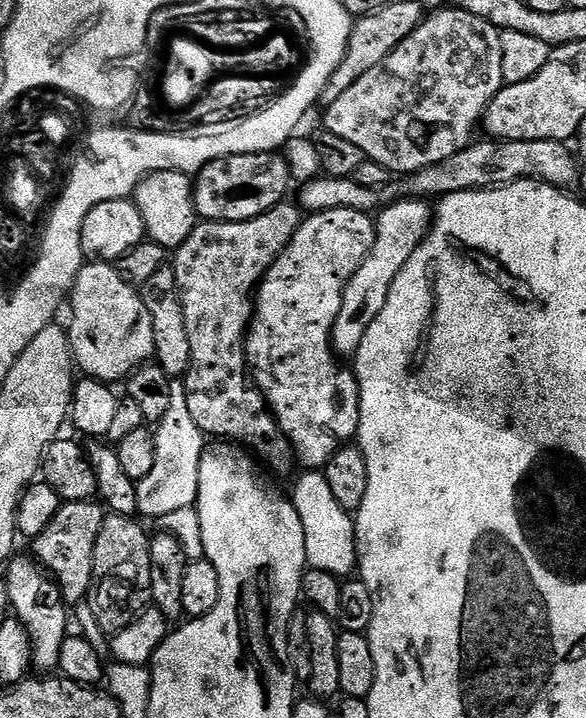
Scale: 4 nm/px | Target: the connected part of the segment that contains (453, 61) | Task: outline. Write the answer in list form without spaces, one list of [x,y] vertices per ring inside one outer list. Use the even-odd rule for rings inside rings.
[[[445,6],[445,8],[438,9],[437,12],[429,11],[424,19],[417,24],[416,29],[387,58],[378,62],[378,66],[374,66],[374,70],[362,74],[362,78],[358,78],[358,82],[354,82],[354,86],[350,86],[350,90],[346,90],[346,94],[342,94],[342,98],[338,98],[338,102],[329,104],[323,109],[323,131],[338,134],[338,138],[347,138],[349,142],[354,142],[354,146],[358,146],[358,150],[362,150],[367,159],[378,162],[393,174],[421,172],[426,166],[434,166],[438,162],[446,162],[446,158],[454,158],[454,154],[458,154],[463,148],[473,143],[475,136],[472,135],[475,134],[476,128],[478,132],[481,127],[484,111],[487,110],[490,102],[505,85],[502,78],[502,42],[500,41],[500,34],[501,29],[495,28],[490,22],[486,22],[461,8]]]

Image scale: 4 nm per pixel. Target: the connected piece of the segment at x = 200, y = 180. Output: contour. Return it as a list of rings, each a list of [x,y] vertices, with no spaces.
[[[242,150],[233,156],[223,156],[195,173],[192,193],[196,215],[204,222],[246,222],[281,204],[293,184],[288,161],[279,151]]]

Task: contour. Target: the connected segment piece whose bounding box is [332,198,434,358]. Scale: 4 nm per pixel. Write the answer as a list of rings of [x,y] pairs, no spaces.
[[[402,198],[397,201],[379,209],[375,217],[374,246],[370,254],[366,254],[362,266],[358,268],[342,296],[342,310],[338,312],[338,318],[334,320],[332,327],[332,351],[337,357],[355,357],[358,346],[362,346],[362,338],[366,338],[366,330],[370,330],[374,318],[382,314],[382,306],[386,306],[386,298],[390,298],[390,286],[394,286],[394,278],[398,278],[402,266],[410,262],[414,250],[422,246],[432,230],[434,208],[427,199]]]

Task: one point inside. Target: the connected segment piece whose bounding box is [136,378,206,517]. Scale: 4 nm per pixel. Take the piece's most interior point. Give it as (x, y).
(172, 484)

